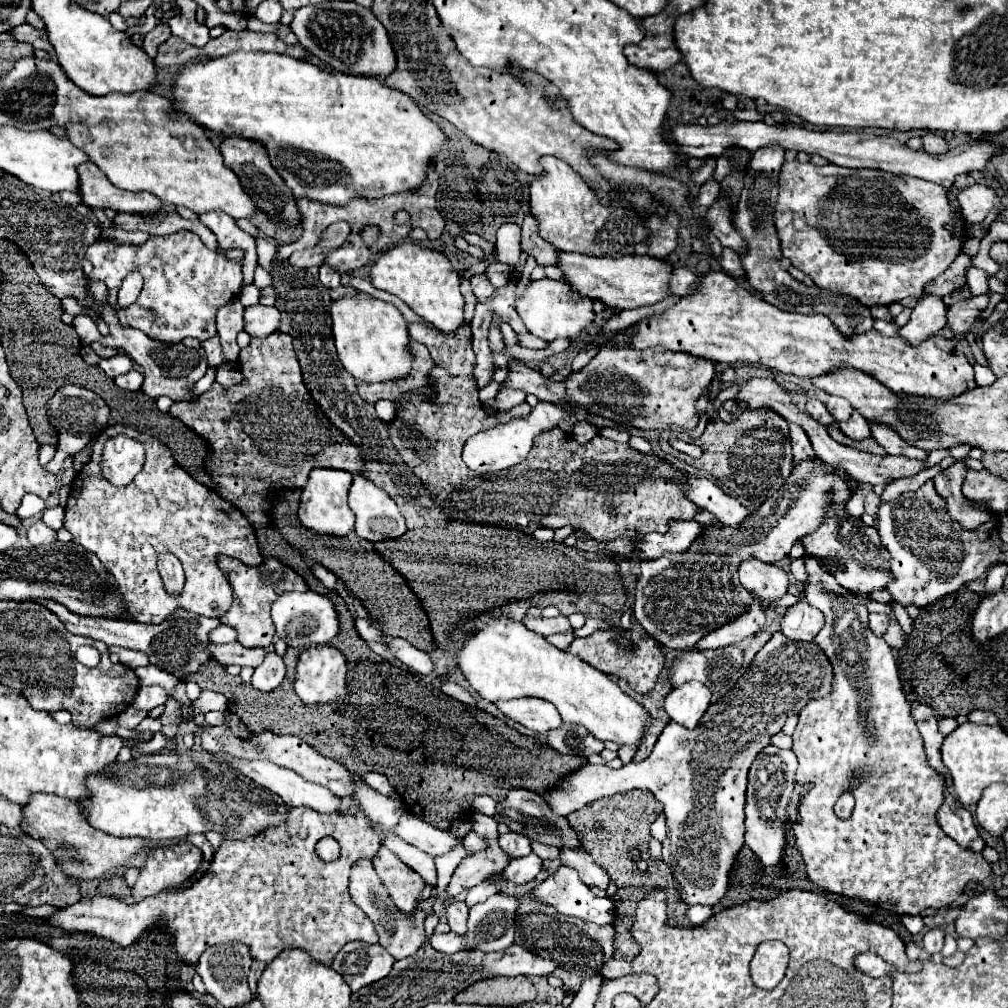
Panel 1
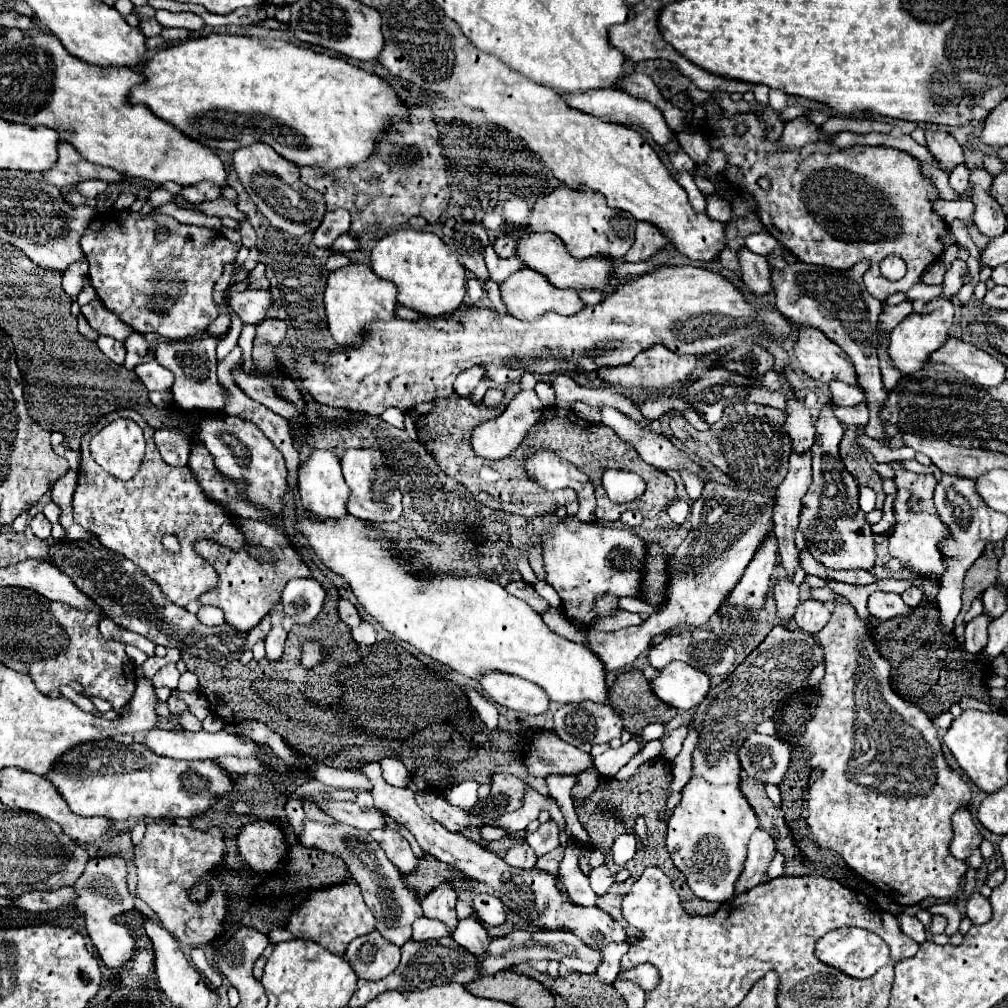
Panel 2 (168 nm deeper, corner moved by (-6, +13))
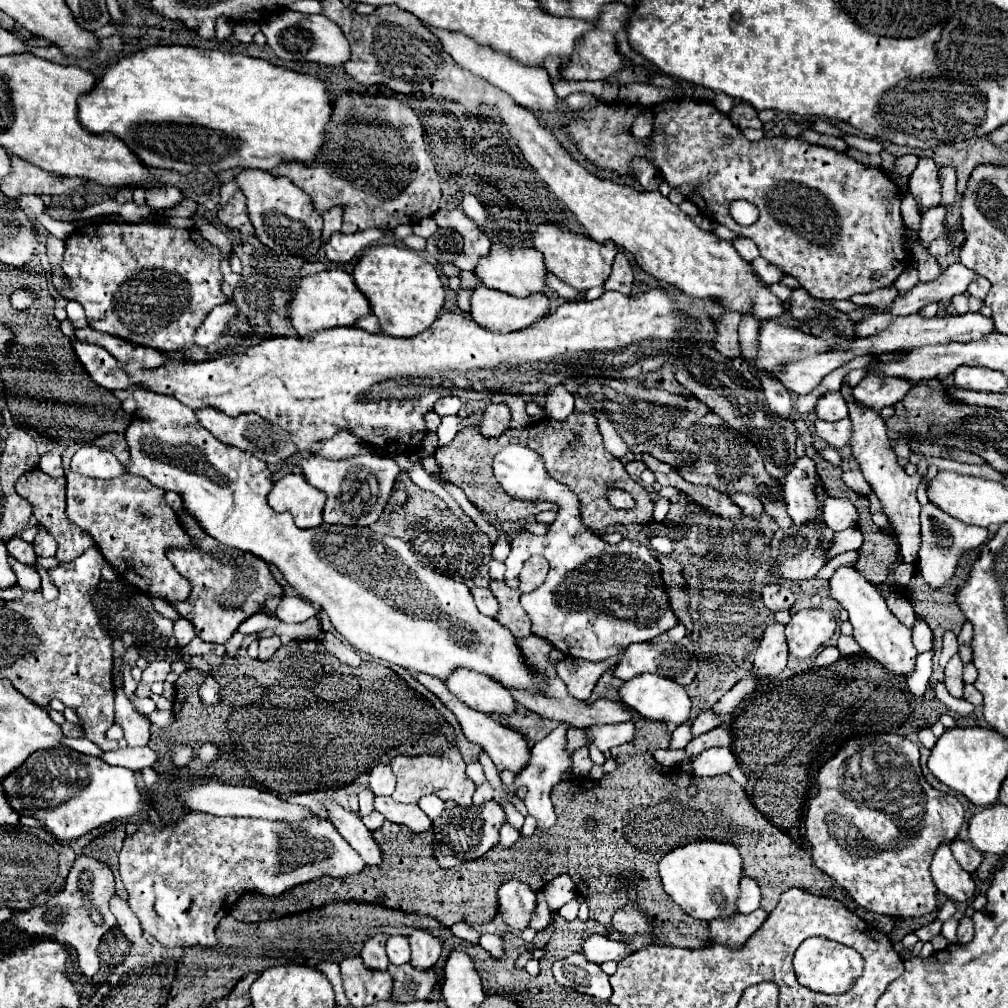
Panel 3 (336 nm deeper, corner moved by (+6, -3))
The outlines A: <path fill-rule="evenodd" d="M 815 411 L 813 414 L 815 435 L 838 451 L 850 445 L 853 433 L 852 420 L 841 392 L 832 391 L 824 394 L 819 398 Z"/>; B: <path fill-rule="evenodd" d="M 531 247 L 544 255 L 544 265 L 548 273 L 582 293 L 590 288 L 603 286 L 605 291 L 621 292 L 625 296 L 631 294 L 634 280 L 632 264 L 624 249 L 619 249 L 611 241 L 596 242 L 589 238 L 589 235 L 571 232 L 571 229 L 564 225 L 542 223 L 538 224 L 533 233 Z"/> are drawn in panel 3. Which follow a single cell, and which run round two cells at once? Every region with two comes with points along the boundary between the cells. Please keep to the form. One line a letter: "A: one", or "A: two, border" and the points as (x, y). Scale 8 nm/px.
A: two, border (848, 417), (841, 417), (835, 421), (814, 418)
B: two, border (619, 249), (615, 253), (610, 273), (603, 285)

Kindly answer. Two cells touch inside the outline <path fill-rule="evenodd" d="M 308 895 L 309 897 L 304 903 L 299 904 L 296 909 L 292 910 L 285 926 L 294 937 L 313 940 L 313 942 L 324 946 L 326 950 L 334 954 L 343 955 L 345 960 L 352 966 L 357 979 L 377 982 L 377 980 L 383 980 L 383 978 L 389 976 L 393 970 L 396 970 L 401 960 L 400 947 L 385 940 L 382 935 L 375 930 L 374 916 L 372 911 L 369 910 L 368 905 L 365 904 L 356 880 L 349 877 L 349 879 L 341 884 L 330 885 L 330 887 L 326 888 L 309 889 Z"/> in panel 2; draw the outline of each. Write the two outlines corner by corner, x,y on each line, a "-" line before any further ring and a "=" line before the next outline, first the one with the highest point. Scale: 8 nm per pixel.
351,877
341,884
309,889
308,895
304,903
292,910
285,926
294,937
313,940
334,954
343,955
352,940
374,931
372,911
365,904
356,880
=
374,929
370,934
352,940
343,957
354,970
357,979
383,980
400,963
400,947
385,940

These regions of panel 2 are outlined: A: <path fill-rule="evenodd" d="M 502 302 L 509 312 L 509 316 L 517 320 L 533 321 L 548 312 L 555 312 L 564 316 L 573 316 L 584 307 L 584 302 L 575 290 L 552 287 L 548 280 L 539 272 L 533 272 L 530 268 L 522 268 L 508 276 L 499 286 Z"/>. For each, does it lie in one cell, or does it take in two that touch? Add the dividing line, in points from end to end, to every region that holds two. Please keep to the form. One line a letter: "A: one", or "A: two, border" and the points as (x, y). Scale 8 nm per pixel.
A: one

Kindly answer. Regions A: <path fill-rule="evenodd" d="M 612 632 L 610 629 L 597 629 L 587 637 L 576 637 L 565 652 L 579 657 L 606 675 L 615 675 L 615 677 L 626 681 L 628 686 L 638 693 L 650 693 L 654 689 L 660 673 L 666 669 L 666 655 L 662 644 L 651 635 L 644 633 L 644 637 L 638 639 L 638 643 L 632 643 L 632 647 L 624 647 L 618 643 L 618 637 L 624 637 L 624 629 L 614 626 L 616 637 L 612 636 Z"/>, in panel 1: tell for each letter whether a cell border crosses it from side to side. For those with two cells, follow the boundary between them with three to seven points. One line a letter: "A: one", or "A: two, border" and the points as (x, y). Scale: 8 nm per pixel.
A: one

